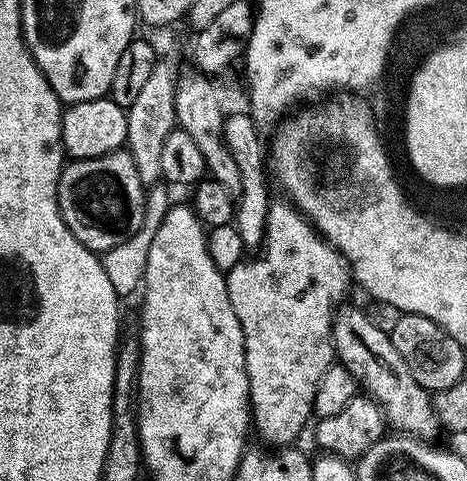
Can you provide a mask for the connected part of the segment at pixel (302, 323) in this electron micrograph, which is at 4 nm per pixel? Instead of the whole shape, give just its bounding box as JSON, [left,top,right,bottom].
[225,201,351,449]

